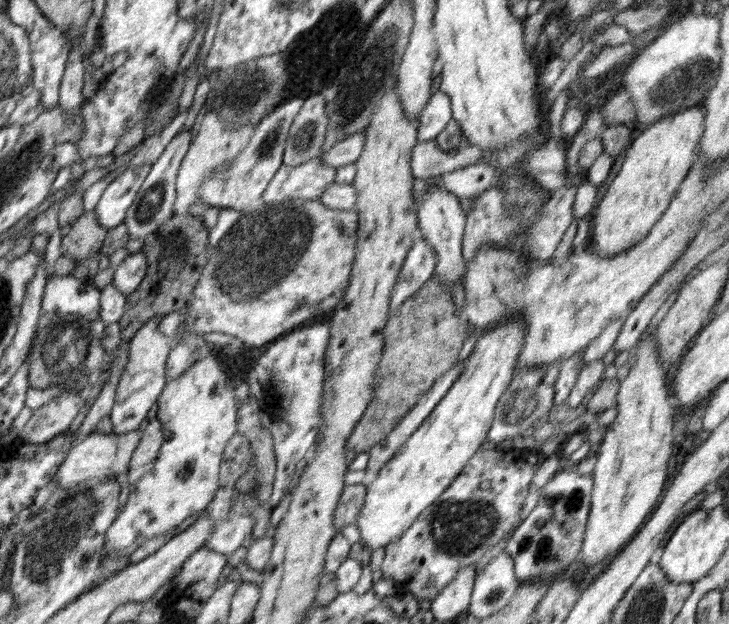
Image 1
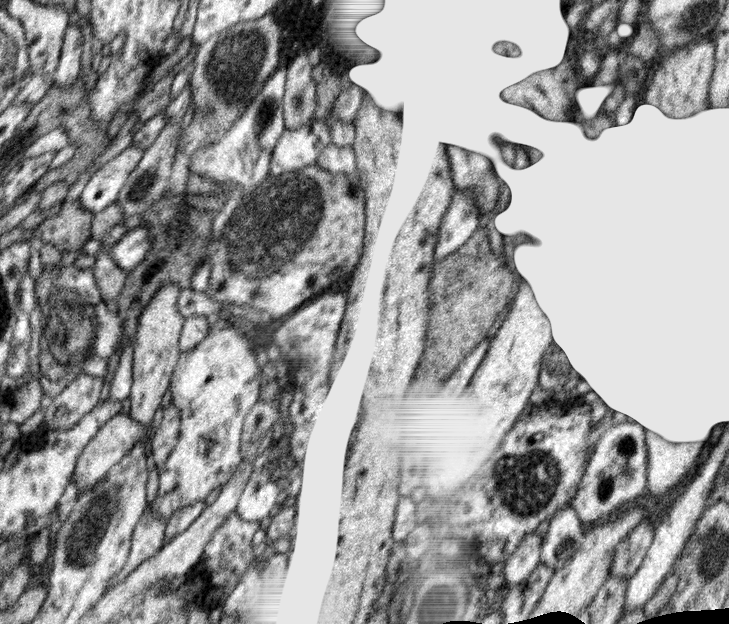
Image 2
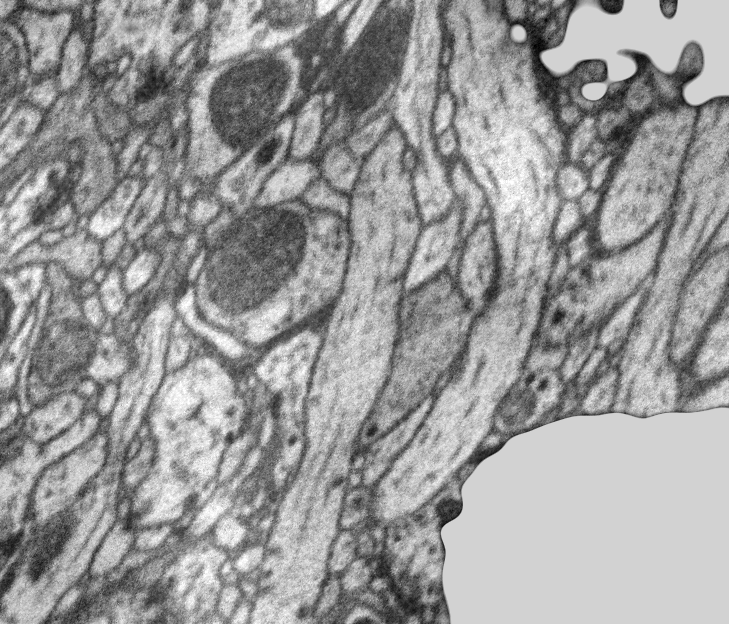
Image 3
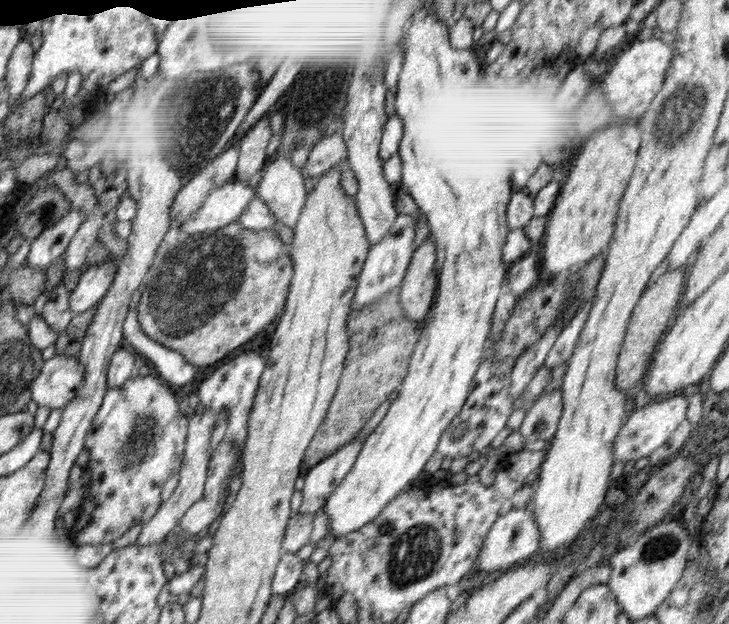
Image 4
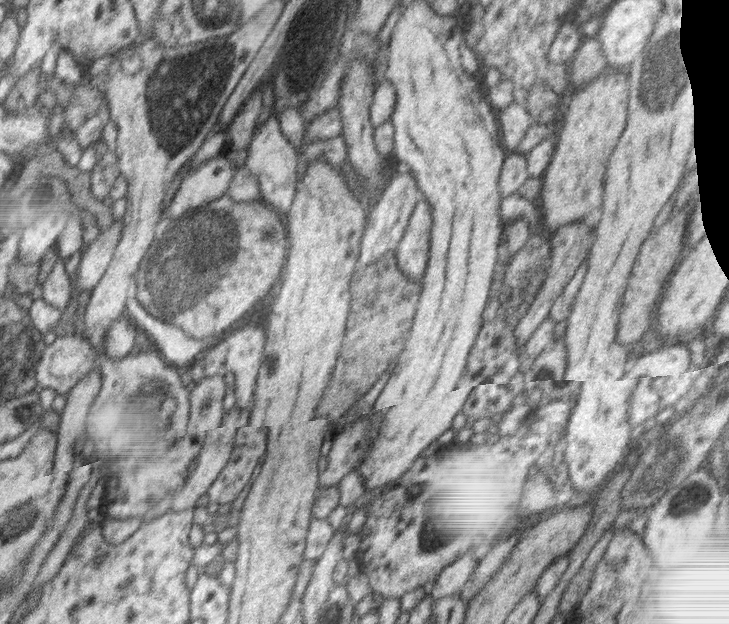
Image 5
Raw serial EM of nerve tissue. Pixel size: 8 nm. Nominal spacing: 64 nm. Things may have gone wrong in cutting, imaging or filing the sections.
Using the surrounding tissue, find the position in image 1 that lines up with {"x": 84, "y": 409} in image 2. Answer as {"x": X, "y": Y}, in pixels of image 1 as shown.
{"x": 62, "y": 425}

